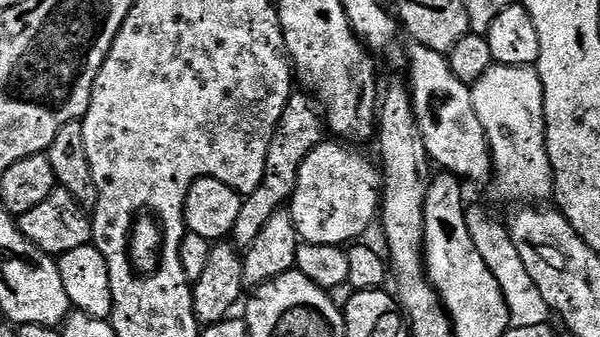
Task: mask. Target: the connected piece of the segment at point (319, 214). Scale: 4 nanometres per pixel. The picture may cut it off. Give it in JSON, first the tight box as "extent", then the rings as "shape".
{"extent":[289,139,385,246],"shape":[[[331,139],[318,145],[301,165],[301,171],[297,175],[297,187],[289,202],[289,211],[295,220],[295,229],[304,242],[346,246],[348,243],[358,242],[362,238],[359,236],[374,221],[376,224],[381,213],[381,194],[385,186],[383,174],[376,162],[374,165],[365,154],[358,153],[355,149],[358,148]]]}

